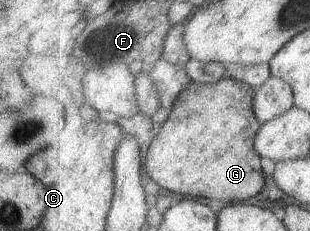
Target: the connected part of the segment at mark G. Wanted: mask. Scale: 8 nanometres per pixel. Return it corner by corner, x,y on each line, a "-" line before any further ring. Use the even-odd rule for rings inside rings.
227,76
218,83
193,82
182,91
146,157
145,167
164,188
174,193
243,203
267,185
257,138
263,120
255,110
256,89

